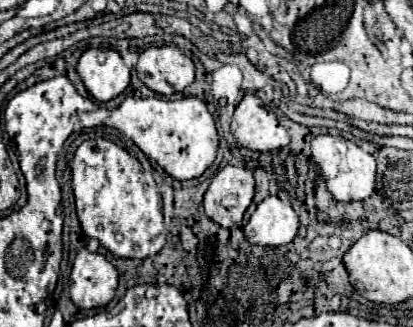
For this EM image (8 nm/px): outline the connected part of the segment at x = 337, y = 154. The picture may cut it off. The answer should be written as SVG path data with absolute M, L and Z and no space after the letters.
M318 135L312 139L312 159L320 167L328 191L336 201L364 201L374 191L376 177L376 161L370 153L360 149L354 141L338 137L338 135Z

